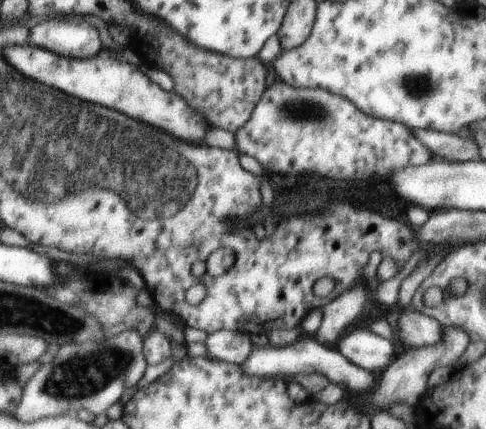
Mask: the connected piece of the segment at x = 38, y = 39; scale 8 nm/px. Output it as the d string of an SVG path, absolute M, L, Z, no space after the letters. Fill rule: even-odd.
M50 19L33 30L35 46L72 58L94 58L103 52L101 29L82 19Z

